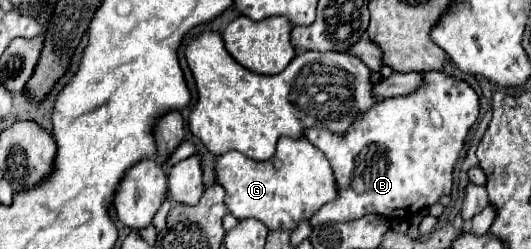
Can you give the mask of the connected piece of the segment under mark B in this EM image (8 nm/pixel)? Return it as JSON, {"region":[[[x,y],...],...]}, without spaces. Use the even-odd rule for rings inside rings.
{"region":[[[424,72],[420,90],[408,96],[392,98],[384,108],[372,106],[368,112],[360,114],[342,136],[326,128],[306,128],[304,136],[326,154],[338,188],[336,198],[324,204],[316,216],[312,216],[312,226],[358,220],[366,214],[382,214],[390,220],[402,220],[422,208],[430,208],[442,194],[450,194],[454,164],[460,156],[470,126],[478,118],[478,112],[478,94],[464,80],[444,72]]]}

